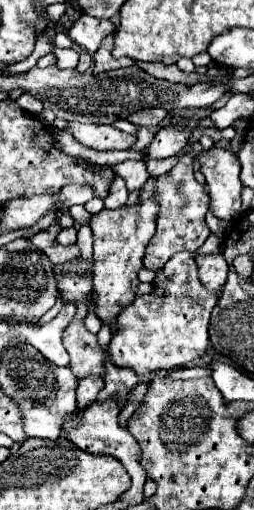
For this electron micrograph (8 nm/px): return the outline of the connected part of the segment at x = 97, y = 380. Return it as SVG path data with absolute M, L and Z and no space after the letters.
M89 375L85 379L79 379L79 383L77 383L77 407L83 409L83 407L87 407L87 403L93 403L101 389L103 389L101 377Z

